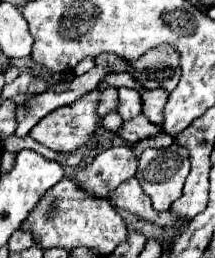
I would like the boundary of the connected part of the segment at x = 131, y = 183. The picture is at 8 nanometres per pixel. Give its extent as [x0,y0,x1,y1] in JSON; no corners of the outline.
[109,178,175,228]

